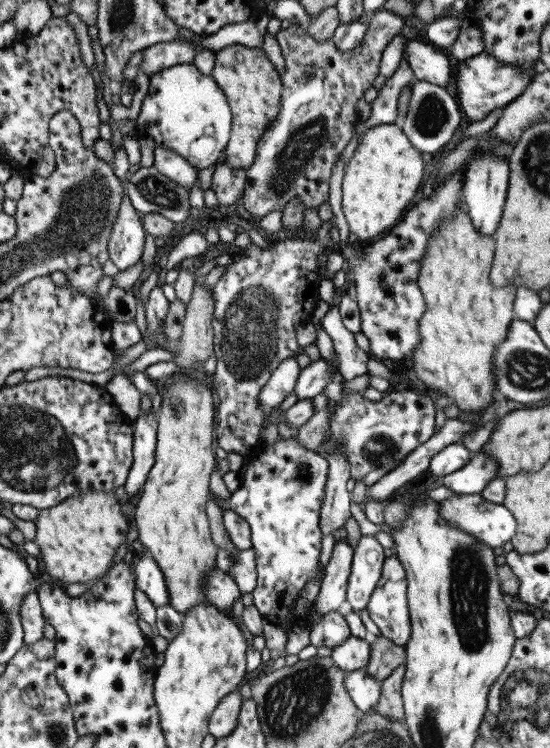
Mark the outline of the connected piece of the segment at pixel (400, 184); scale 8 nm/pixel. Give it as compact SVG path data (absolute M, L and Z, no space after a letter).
M399 123L367 128L348 160L343 176L342 204L349 232L365 243L384 236L400 222L424 176L422 153L409 141Z

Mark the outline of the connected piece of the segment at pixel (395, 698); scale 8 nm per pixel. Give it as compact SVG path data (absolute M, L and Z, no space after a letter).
M401 664L388 678L381 681L381 695L374 709L386 718L401 720L405 717L401 686L406 665Z

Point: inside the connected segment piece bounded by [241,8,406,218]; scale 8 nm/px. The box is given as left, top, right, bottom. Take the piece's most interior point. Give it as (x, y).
(295, 155)

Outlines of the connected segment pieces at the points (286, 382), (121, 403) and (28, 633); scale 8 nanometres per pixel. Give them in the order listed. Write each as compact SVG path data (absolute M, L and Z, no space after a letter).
M294 357L285 358L272 371L272 376L262 387L258 395L258 404L266 410L276 408L286 399L286 396L295 392L301 368Z
M124 373L114 375L106 384L106 390L112 395L114 403L126 417L136 420L141 413L142 393Z
M36 589L28 591L21 602L21 625L23 626L24 644L34 644L43 637L44 620L42 607Z

